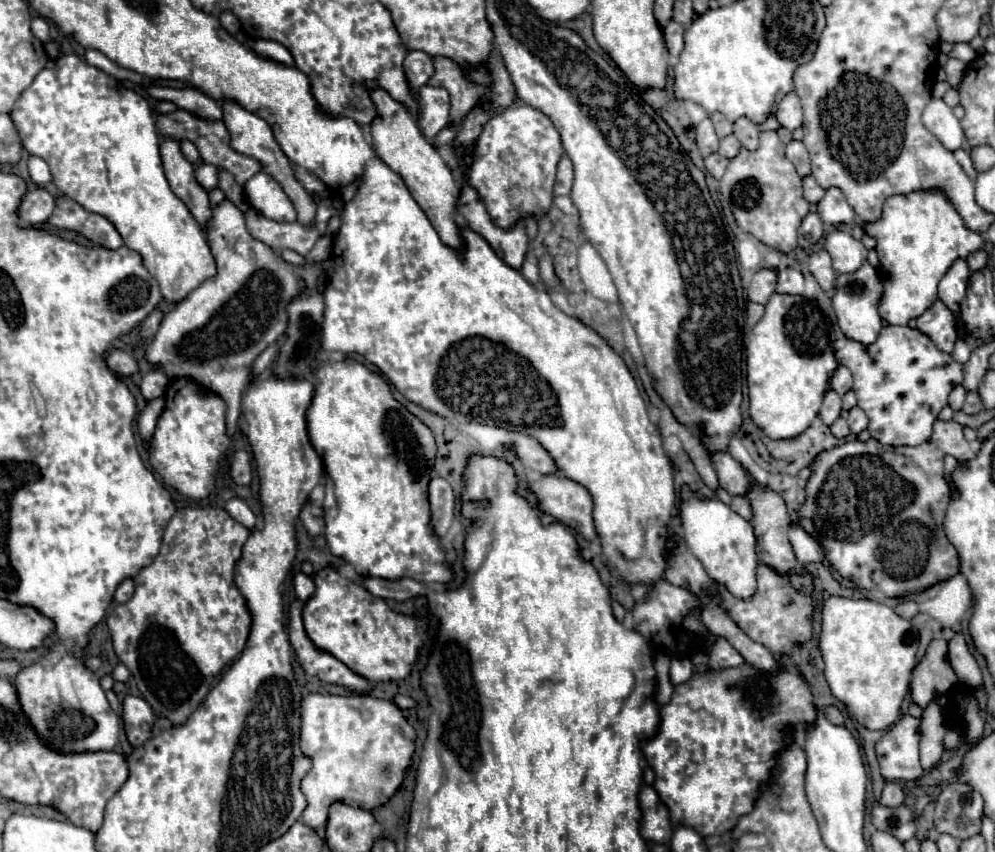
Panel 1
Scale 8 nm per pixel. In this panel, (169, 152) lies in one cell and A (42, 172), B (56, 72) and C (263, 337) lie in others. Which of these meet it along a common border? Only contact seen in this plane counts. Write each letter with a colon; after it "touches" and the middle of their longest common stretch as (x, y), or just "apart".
A: apart
B: touches (172, 189)
C: touches (207, 217)

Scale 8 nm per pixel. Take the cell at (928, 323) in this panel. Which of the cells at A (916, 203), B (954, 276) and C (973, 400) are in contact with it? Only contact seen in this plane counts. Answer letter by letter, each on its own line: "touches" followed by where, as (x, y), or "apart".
A: touches (926, 308)
B: touches (945, 305)
C: apart

